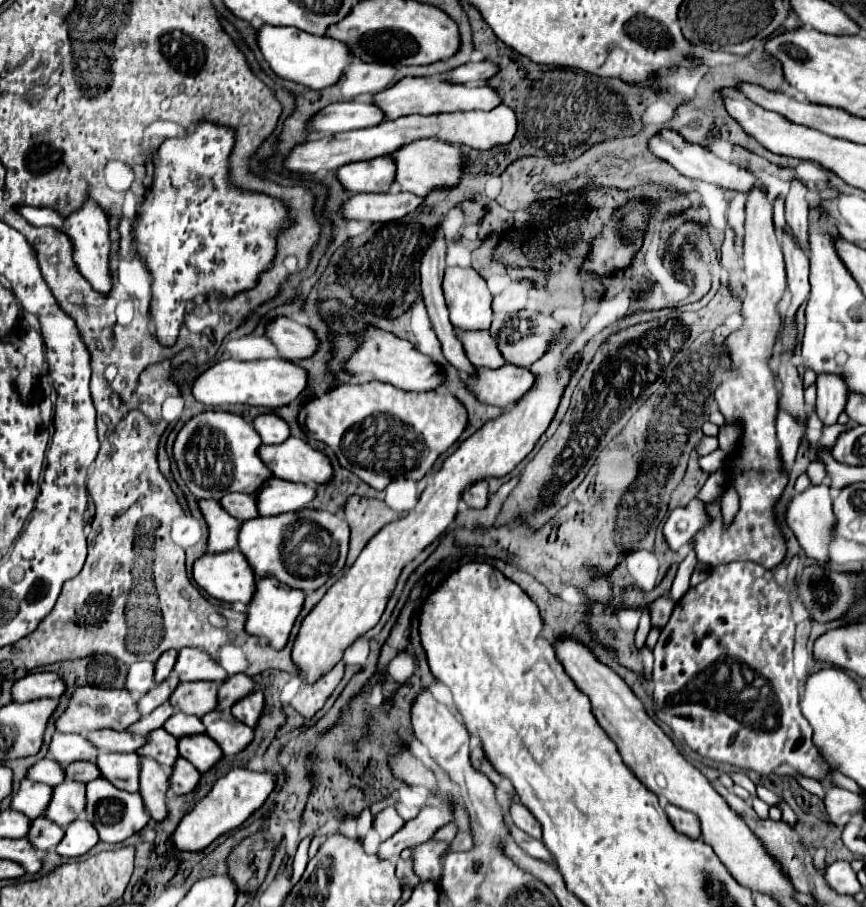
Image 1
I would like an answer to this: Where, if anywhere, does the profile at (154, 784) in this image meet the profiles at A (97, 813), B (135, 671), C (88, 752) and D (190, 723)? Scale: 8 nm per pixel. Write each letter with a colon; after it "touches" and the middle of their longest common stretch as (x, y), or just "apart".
A: touches (143, 805)
B: apart
C: apart
D: apart

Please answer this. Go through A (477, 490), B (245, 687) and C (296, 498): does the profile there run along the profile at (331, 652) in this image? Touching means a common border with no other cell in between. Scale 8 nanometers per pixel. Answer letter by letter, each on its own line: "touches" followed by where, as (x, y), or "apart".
A: touches (469, 485)
B: apart
C: apart

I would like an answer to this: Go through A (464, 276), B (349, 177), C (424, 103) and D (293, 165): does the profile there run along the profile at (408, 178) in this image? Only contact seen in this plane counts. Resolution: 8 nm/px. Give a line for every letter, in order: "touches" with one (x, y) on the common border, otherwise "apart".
A: apart
B: touches (394, 165)
C: apart
D: touches (424, 137)

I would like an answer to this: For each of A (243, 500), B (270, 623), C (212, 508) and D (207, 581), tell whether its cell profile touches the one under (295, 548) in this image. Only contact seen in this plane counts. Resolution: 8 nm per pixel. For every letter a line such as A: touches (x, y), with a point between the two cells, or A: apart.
A: touches (249, 519)
B: touches (281, 583)
C: touches (237, 533)
D: touches (246, 561)

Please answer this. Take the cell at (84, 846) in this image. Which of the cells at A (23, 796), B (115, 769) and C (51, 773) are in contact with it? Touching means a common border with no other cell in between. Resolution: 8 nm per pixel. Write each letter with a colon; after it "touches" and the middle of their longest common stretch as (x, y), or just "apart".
A: apart
B: apart
C: apart

